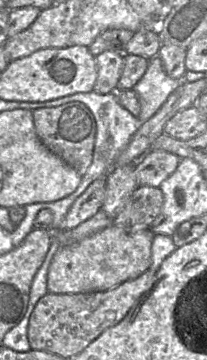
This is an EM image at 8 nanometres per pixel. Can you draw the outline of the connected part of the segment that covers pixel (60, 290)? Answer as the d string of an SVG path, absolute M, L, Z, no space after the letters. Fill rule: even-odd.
M112 225L80 242L61 246L53 256L48 269L48 292L55 294L102 292L137 278L151 265L154 236L150 228L129 229Z

